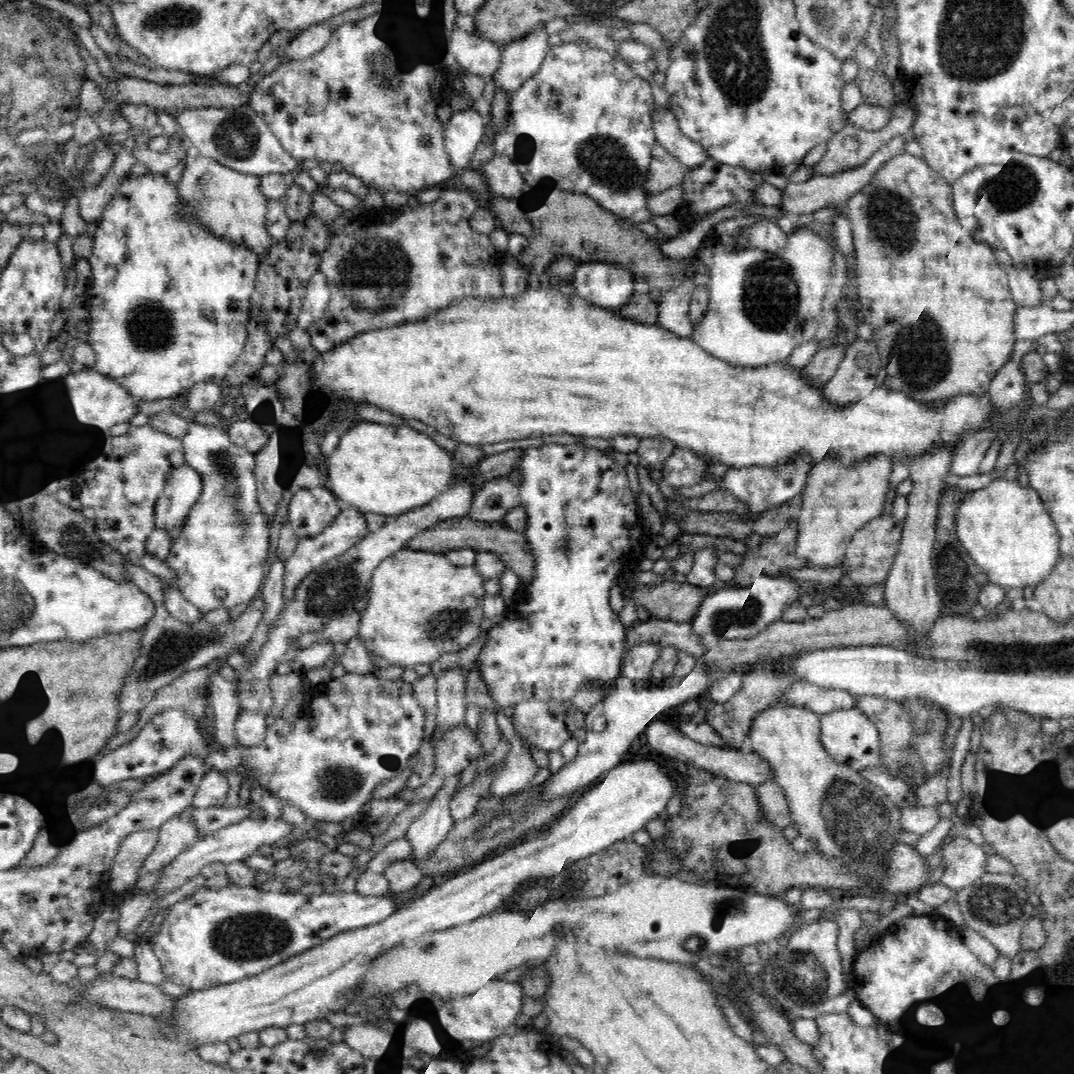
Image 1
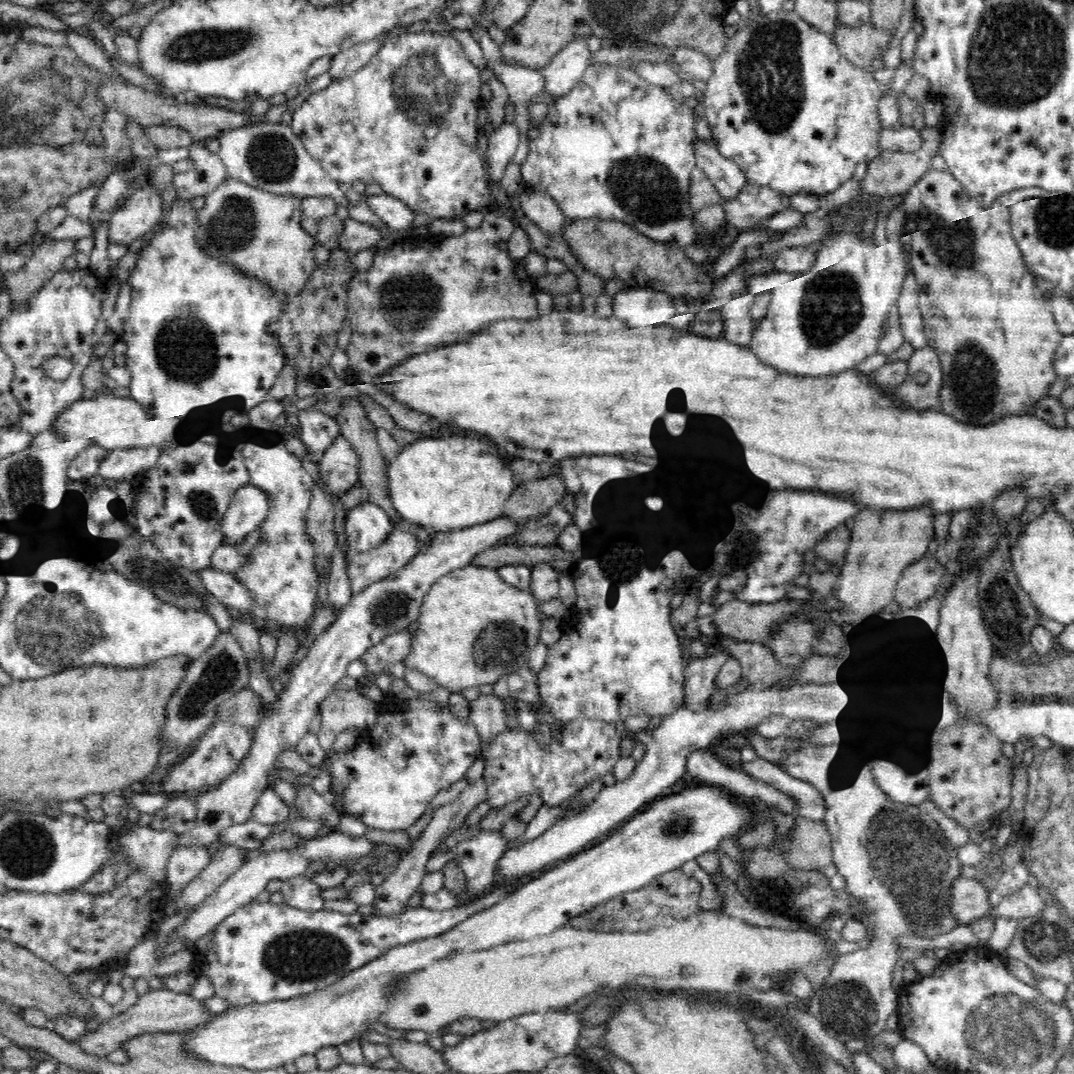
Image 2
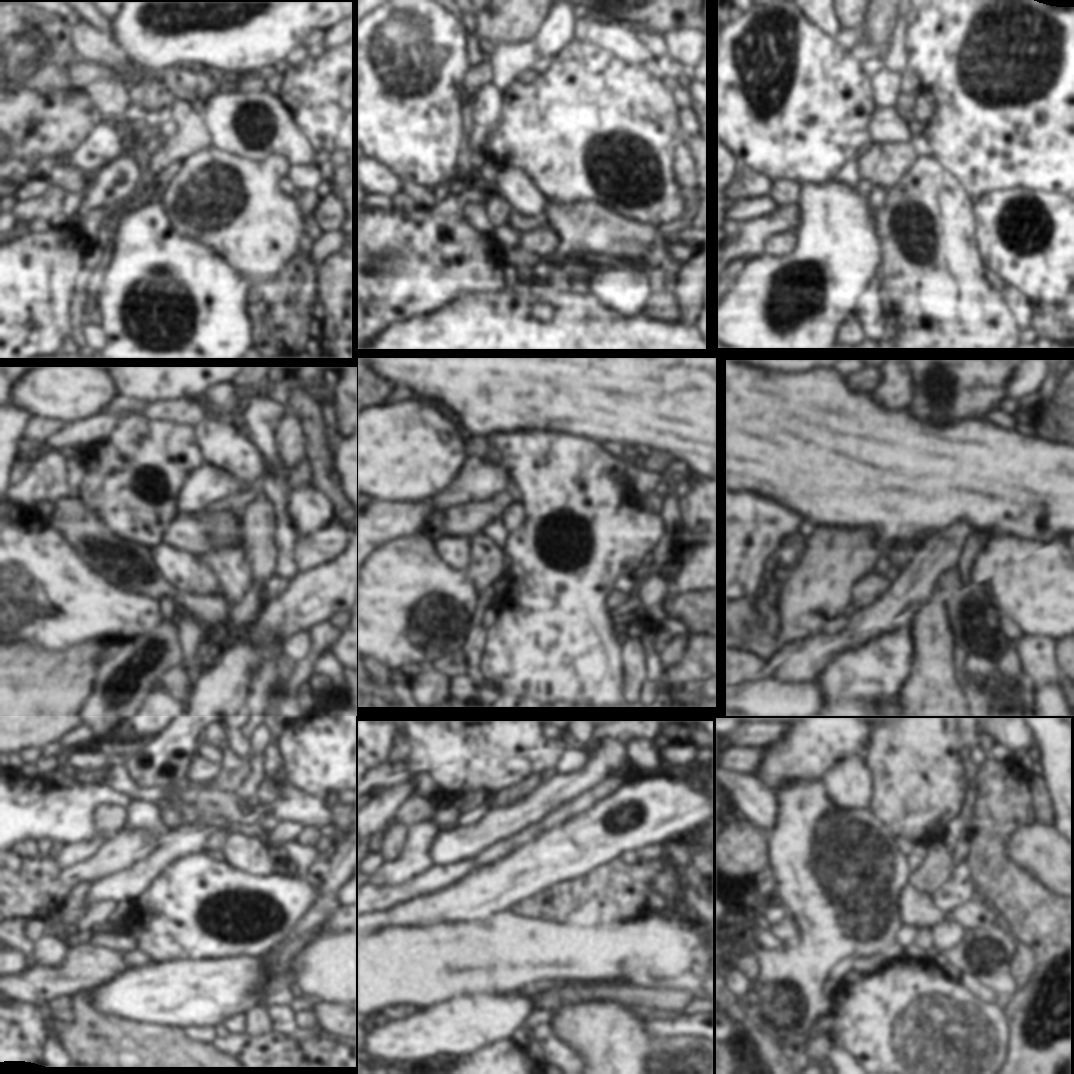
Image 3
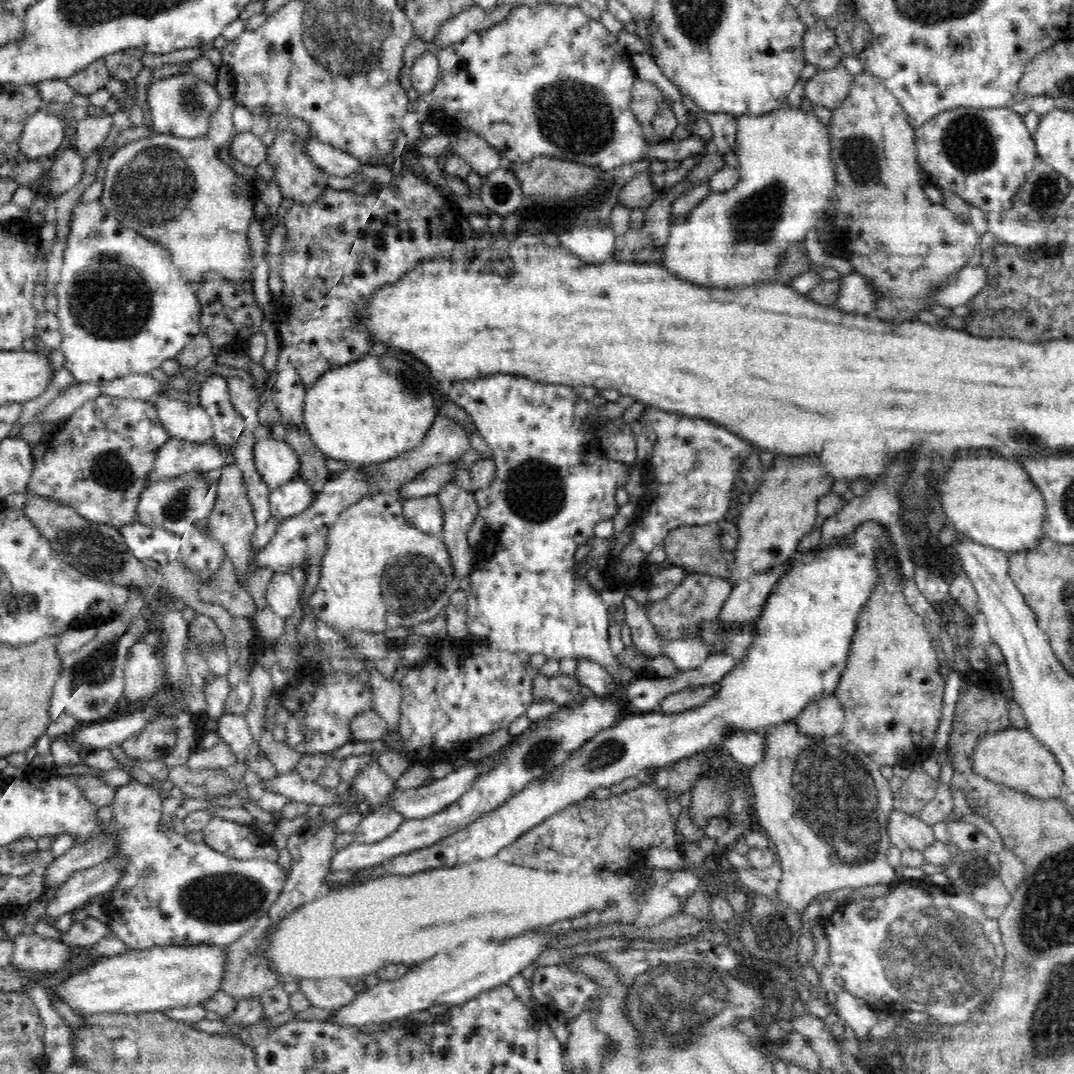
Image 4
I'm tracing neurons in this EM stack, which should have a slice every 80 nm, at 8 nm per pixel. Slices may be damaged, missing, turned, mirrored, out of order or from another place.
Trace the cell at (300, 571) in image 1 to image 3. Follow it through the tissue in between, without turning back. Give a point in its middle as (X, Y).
(326, 545)

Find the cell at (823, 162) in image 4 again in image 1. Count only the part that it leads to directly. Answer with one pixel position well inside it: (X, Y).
(760, 305)

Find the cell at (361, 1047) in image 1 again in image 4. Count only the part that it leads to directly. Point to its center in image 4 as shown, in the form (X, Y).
(331, 993)

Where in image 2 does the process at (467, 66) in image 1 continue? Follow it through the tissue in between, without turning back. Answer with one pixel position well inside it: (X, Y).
(525, 86)

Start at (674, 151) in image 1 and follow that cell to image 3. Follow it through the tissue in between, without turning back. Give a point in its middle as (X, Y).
(723, 165)

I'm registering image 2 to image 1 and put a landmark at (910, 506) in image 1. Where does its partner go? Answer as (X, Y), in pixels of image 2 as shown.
(959, 541)

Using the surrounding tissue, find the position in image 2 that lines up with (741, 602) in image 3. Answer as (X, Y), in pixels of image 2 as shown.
(788, 598)

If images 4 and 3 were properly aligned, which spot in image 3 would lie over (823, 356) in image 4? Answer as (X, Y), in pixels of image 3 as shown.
(871, 436)

